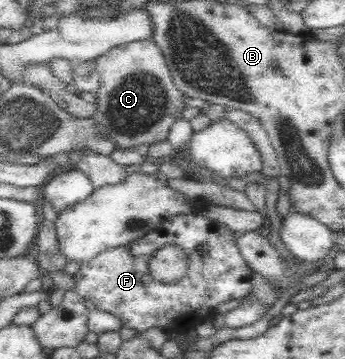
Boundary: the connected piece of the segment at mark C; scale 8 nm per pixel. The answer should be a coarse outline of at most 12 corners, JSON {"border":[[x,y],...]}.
{"border":[[159,46],[96,59],[89,119],[119,151],[167,140],[182,115]]}

